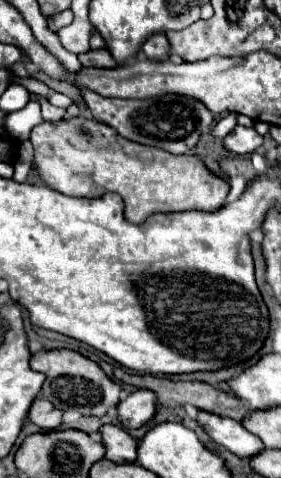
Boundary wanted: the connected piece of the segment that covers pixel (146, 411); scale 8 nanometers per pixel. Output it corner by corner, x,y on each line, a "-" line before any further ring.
136,390
118,404
118,416
126,428
140,428
156,414
158,400
150,390

